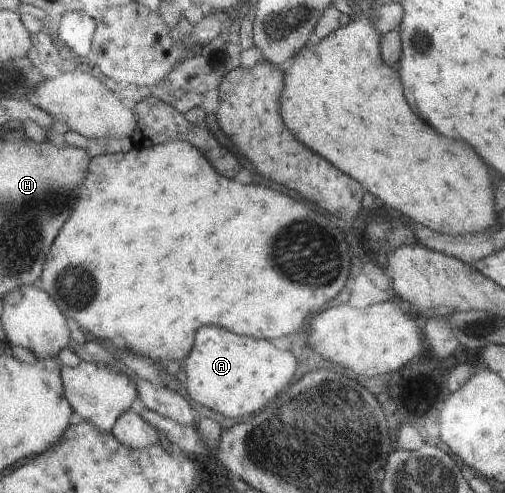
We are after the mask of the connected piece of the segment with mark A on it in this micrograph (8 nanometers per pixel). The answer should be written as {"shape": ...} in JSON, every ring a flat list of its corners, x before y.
{"shape":[[202,327,202,331,198,331,194,351,183,364,187,380,186,386,197,404,221,416,234,419,249,418,250,413,258,411,266,399,272,399,276,393,284,391,296,371,296,359,290,353,278,351,268,341,232,335,218,327]]}

